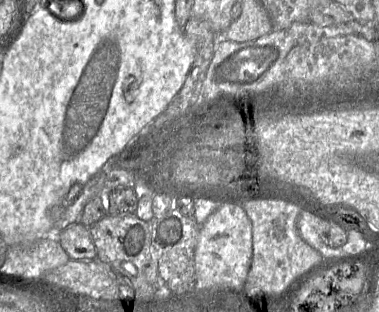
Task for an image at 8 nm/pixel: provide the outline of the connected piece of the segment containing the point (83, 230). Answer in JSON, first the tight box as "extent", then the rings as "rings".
{"extent":[58,222,96,260],"rings":[[[81,222],[72,223],[60,231],[58,241],[72,260],[96,258],[96,248],[90,229]]]}

